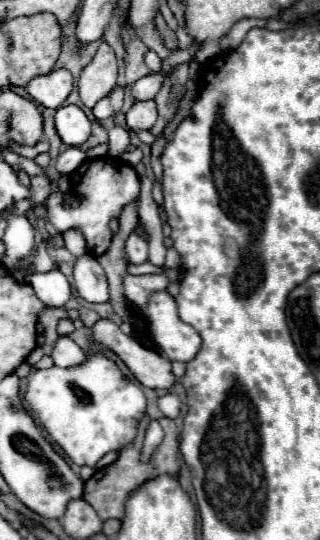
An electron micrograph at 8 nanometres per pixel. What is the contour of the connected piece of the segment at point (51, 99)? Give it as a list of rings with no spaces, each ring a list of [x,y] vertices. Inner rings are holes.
[[[53,70],[27,84],[31,98],[45,108],[59,108],[73,90],[73,76],[67,70]]]

